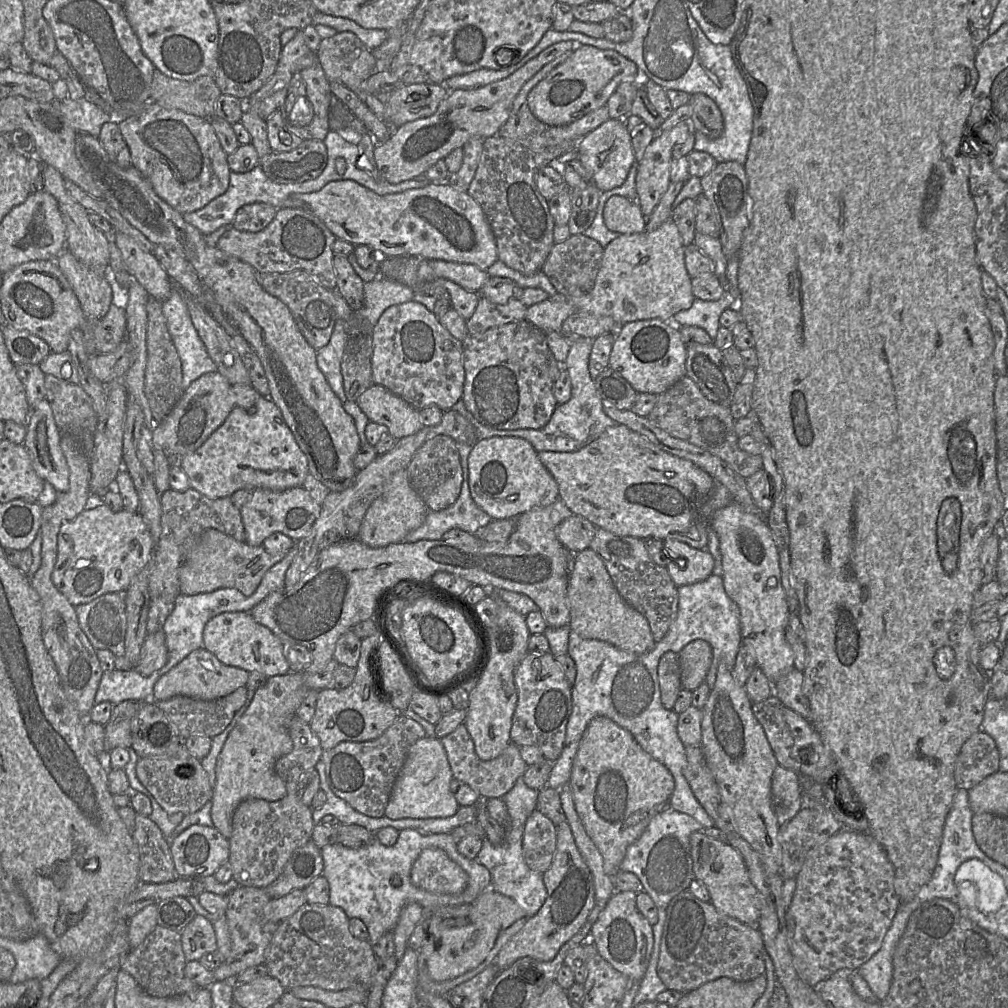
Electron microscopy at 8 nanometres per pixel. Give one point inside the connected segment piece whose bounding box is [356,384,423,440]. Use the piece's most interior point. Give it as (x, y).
(381, 406)

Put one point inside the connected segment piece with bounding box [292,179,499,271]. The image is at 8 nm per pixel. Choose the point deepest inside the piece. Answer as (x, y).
(438, 221)

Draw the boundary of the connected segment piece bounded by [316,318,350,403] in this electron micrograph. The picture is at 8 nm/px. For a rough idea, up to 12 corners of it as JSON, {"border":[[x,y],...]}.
{"border":[[337,318],[328,344],[317,350],[318,368],[342,403],[341,360],[349,338]]}

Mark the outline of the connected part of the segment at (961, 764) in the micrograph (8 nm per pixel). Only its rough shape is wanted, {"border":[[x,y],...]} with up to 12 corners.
{"border":[[982,729],[963,744],[956,787],[970,790],[999,771],[1000,754]]}

